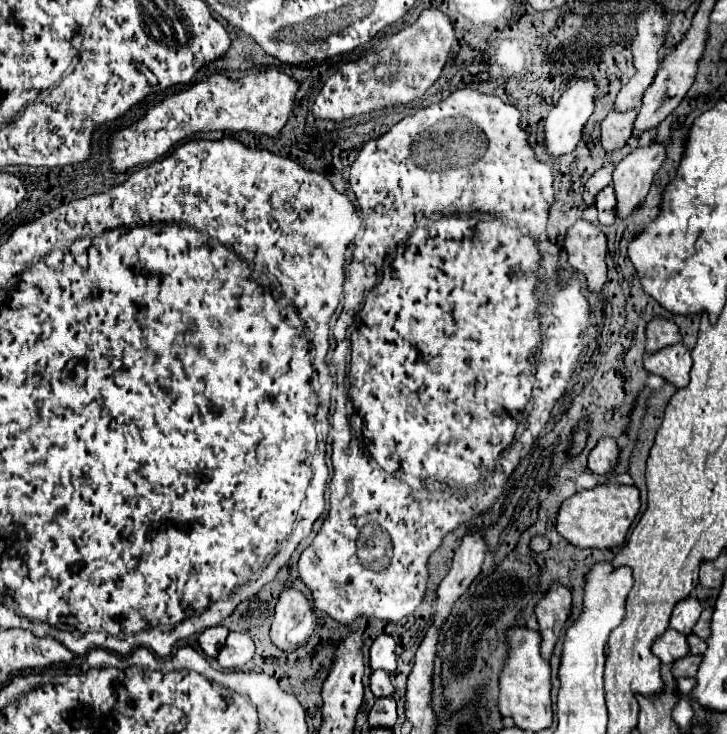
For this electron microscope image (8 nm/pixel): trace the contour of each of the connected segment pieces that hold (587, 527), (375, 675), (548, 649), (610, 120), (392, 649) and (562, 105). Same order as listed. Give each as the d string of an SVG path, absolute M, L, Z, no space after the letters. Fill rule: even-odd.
M600 484L566 498L558 512L558 532L578 548L614 548L624 544L628 528L640 512L640 492L636 486Z
M372 672L370 688L372 688L372 694L376 698L392 698L396 694L396 690L394 690L394 686L390 682L390 676L384 674L384 672Z
M554 584L552 592L536 604L536 618L540 624L540 636L542 636L542 658L550 660L552 650L560 638L560 632L564 630L572 608L572 596L570 590Z
M610 110L608 116L602 120L600 128L600 140L606 152L614 152L618 148L622 148L626 144L626 140L632 136L632 124L636 120L636 110L628 110L628 112L618 112L618 110Z
M382 634L378 636L370 646L370 668L372 670L384 670L388 674L394 674L396 664L396 642L392 636Z
M590 78L590 80L576 80L574 86L570 86L560 96L558 104L548 114L546 124L544 124L544 138L546 138L546 146L548 146L548 156L550 158L556 158L560 154L568 154L578 146L578 142L582 140L584 126L586 126L588 118L594 114L596 94L598 94L598 84L596 84L594 78Z

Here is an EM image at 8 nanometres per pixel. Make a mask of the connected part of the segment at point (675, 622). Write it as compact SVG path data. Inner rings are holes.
M688 596L686 600L680 600L680 604L676 604L670 618L670 628L688 636L692 634L692 628L696 626L700 614L702 614L700 602L694 596Z

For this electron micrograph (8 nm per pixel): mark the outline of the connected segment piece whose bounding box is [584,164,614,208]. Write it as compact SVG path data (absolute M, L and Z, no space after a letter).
M604 164L598 172L592 174L592 178L586 182L586 190L584 190L584 202L586 202L586 208L594 206L596 202L596 194L600 190L604 190L608 184L612 184L612 170L614 170L614 164Z

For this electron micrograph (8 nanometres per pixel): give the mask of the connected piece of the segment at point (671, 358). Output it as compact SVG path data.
M674 344L656 354L646 354L644 366L652 374L666 378L666 382L674 384L676 388L686 388L690 382L688 372L692 368L692 356L684 344Z

